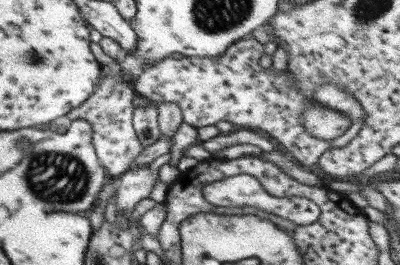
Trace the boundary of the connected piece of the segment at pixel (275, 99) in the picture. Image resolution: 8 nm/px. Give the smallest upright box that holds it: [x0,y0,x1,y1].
[131,37,363,168]

